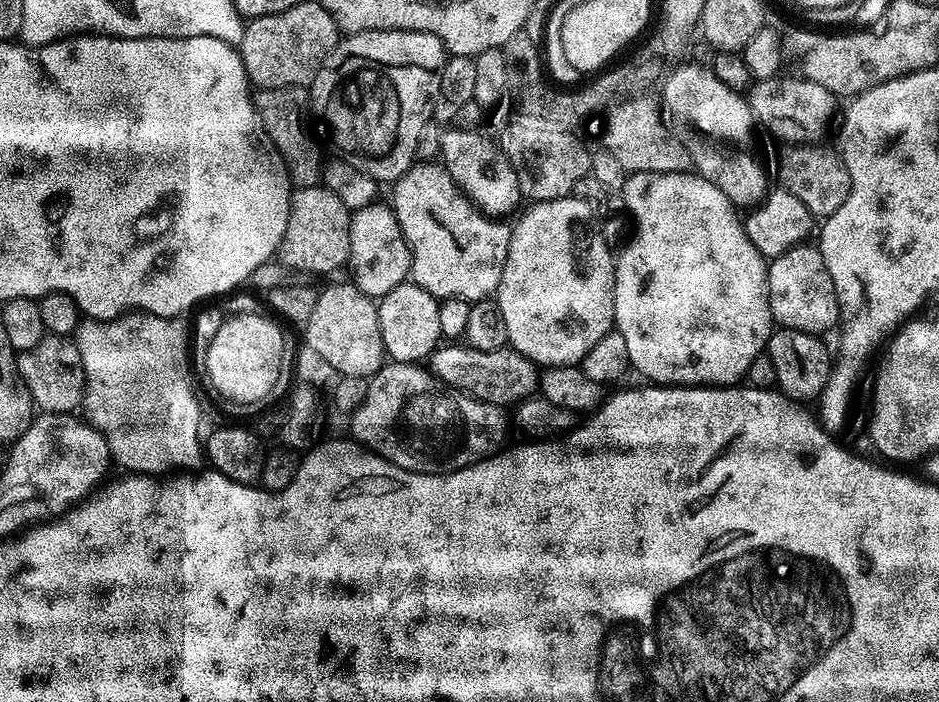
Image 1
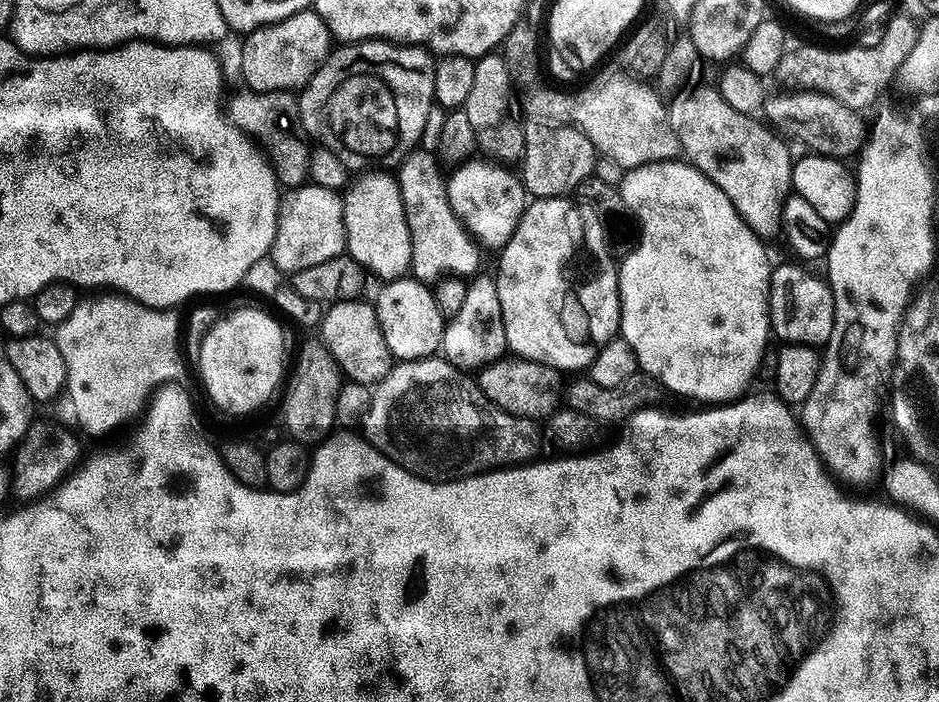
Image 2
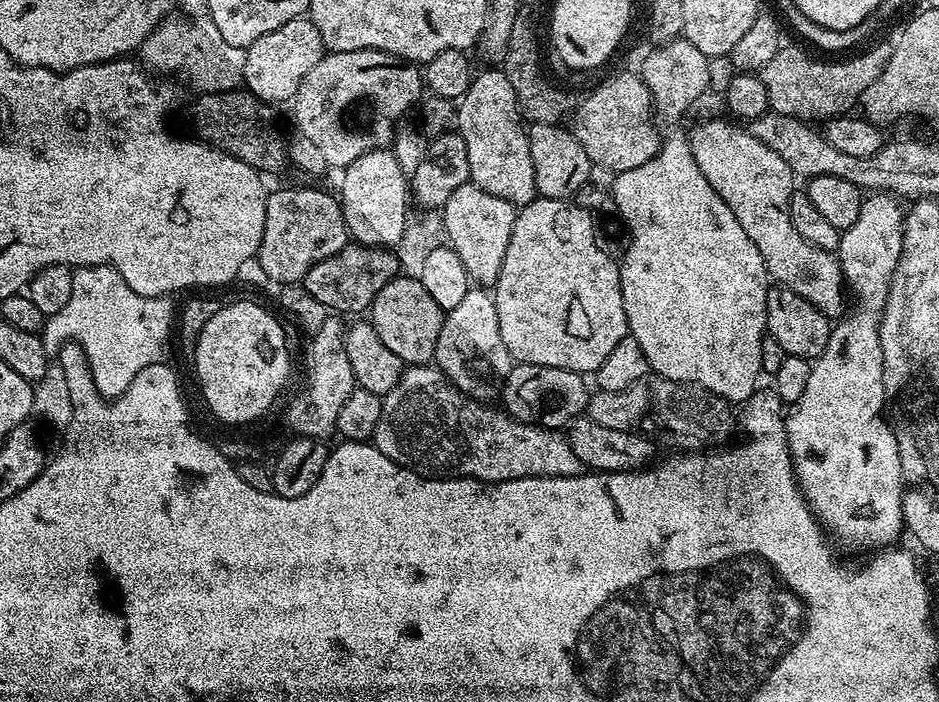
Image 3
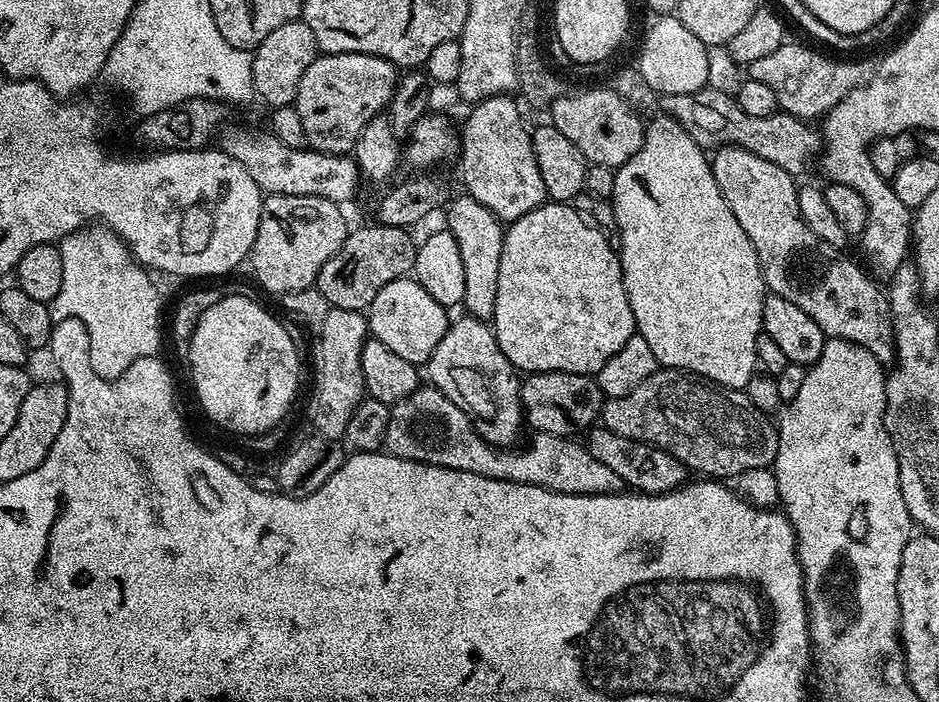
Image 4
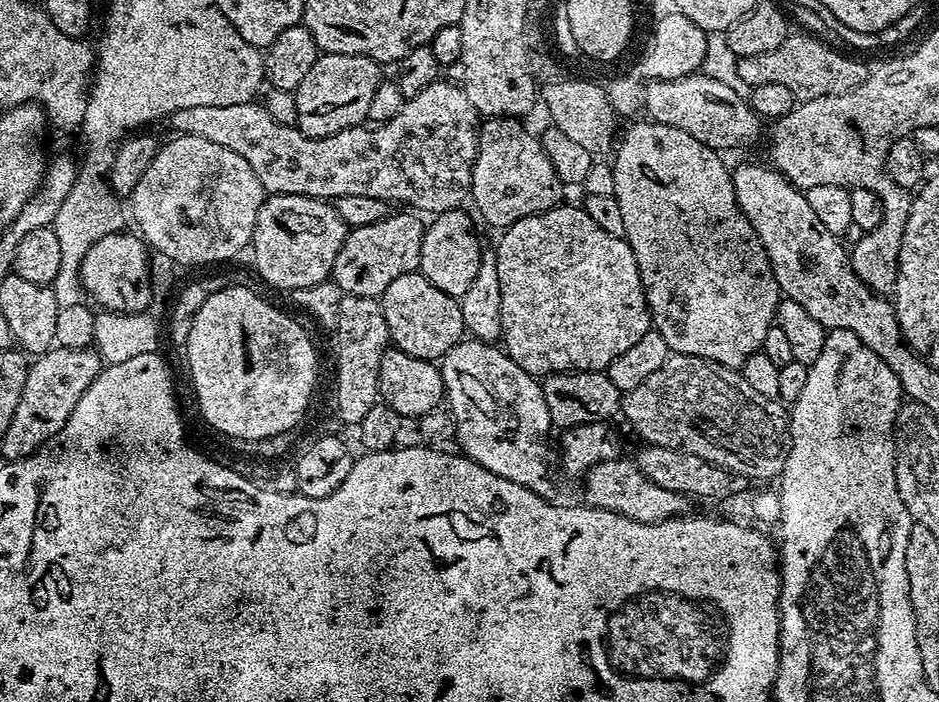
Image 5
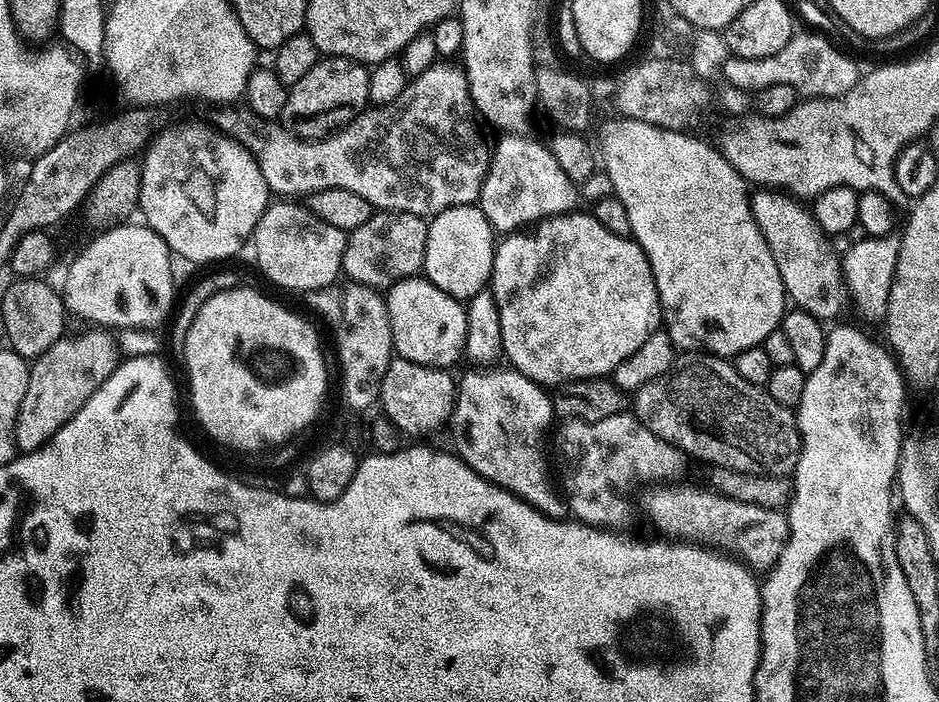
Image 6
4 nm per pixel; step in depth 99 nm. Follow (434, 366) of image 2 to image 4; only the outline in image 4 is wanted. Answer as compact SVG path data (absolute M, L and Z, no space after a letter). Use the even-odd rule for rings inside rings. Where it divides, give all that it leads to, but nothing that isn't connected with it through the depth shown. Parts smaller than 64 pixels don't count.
M421 386L415 388L410 395L399 400L397 404L391 405L383 447L389 456L442 466L450 470L466 470L470 474L482 474L486 478L495 480L509 480L519 484L542 486L546 490L558 494L581 496L582 494L610 494L621 491L622 485L618 474L614 474L614 470L610 470L610 466L598 462L598 458L591 456L581 441L579 444L579 439L538 431L533 431L531 435L525 448L520 448L521 446L498 448L480 437L476 432L476 427L472 425L471 418L461 408L454 406L454 402L450 402L450 398L446 398L446 394L442 394L431 386Z

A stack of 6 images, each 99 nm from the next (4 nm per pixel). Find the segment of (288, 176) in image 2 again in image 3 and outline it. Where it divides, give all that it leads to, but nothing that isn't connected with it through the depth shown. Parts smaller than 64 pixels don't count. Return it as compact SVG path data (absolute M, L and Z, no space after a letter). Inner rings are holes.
M233 90L230 92L206 92L197 95L196 105L192 108L192 124L196 127L195 135L213 148L220 148L226 154L246 162L261 174L280 172L289 163L288 142L286 132L280 129L276 121L277 109L264 100L259 100L253 92L247 90Z

